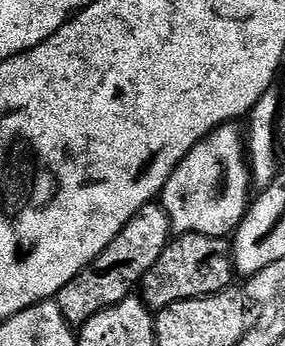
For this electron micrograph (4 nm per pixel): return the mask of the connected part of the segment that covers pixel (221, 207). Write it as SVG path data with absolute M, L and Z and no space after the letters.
M236 122L225 123L222 127L217 127L171 173L167 185L161 190L159 202L162 209L167 213L169 226L177 235L206 235L207 237L219 237L224 239L232 236L237 230L237 226L245 219L245 212L249 209L251 194L251 172L247 158L247 139L237 128Z

